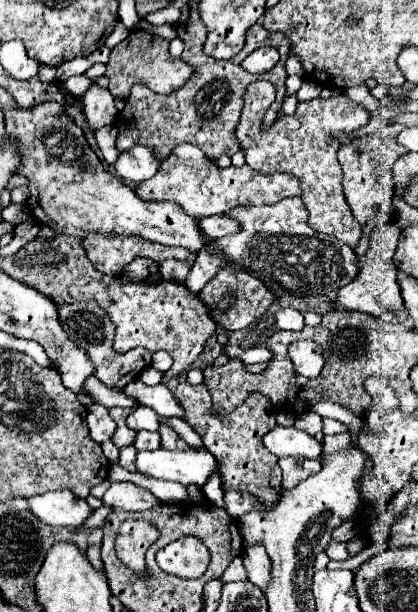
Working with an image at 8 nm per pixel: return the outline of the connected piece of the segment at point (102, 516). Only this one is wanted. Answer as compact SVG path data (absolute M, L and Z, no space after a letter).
M108 506L98 508L98 510L92 514L92 520L88 520L88 524L80 526L80 530L84 530L84 528L96 528L96 526L102 526L102 524L104 524L104 520L106 520L106 516L110 514L110 510L112 510L112 508L108 508Z

